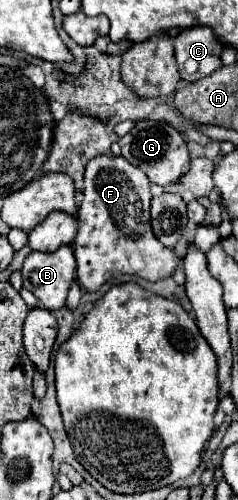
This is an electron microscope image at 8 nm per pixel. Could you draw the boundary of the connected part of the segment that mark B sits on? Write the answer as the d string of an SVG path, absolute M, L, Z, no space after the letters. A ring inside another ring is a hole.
M59 246L55 252L31 252L21 270L23 286L37 296L43 308L57 310L65 306L75 268L75 256L69 246Z

